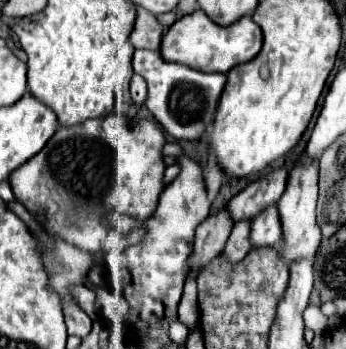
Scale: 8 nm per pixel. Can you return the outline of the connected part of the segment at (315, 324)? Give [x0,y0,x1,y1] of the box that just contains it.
[305,304,327,332]

